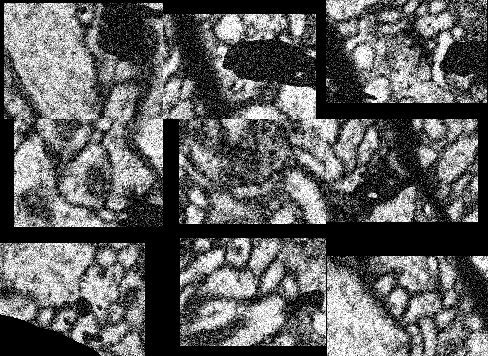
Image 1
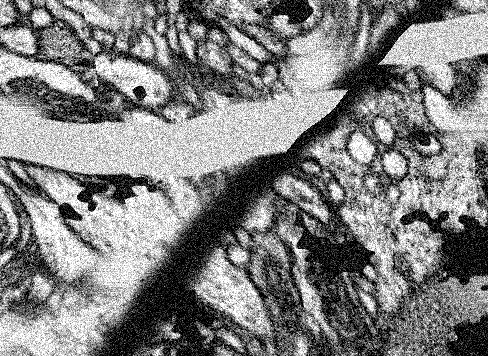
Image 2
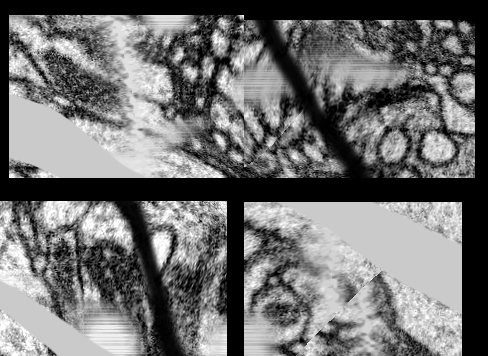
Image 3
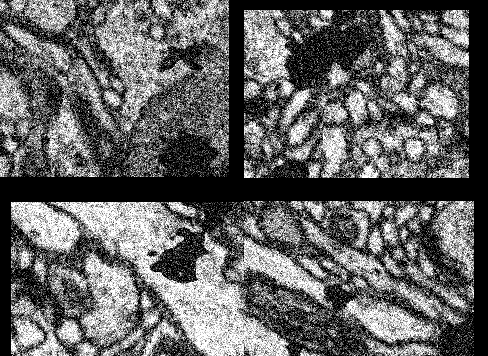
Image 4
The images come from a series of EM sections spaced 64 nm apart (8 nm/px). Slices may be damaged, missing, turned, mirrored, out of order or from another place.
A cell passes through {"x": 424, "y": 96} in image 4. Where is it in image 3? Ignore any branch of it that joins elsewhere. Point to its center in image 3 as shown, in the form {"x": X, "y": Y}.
{"x": 466, "y": 84}

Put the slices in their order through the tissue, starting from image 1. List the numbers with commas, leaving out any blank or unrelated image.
1, 3, 2, 4

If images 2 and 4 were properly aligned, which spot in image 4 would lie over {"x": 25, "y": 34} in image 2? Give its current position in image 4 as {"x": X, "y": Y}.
{"x": 244, "y": 212}

